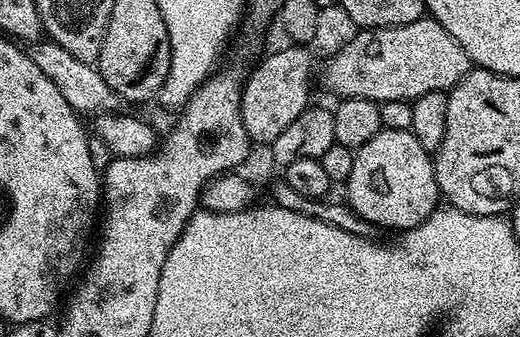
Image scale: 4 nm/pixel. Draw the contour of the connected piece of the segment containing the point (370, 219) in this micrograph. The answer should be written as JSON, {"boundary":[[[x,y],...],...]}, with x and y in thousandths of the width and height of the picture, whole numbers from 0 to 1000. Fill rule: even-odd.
{"boundary":[[[735,386],[713,409],[696,439],[685,442],[675,481],[675,516],[660,549],[665,570],[667,602],[683,635],[706,662],[729,677],[763,677],[762,682],[785,682],[806,671],[844,614],[844,573],[840,564],[840,531],[833,501],[833,463],[806,433],[806,409],[798,409],[794,395],[775,386]]]}

